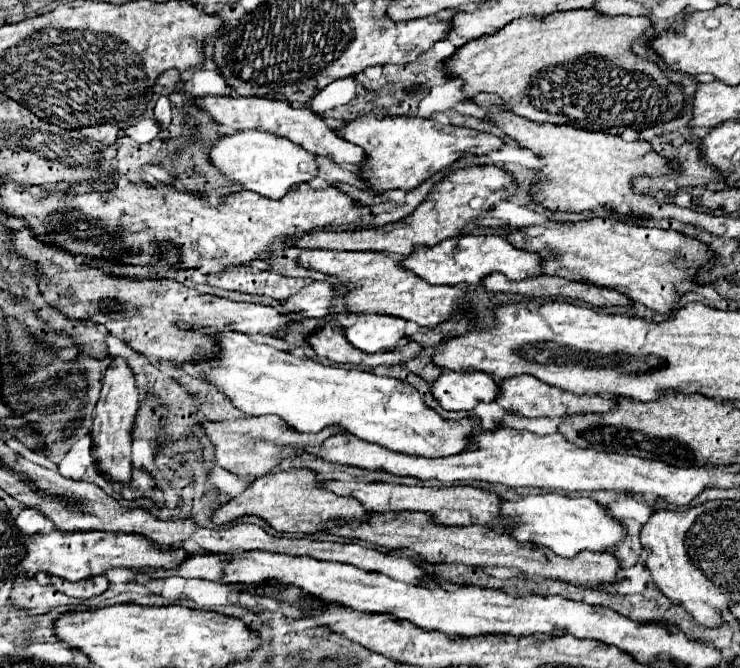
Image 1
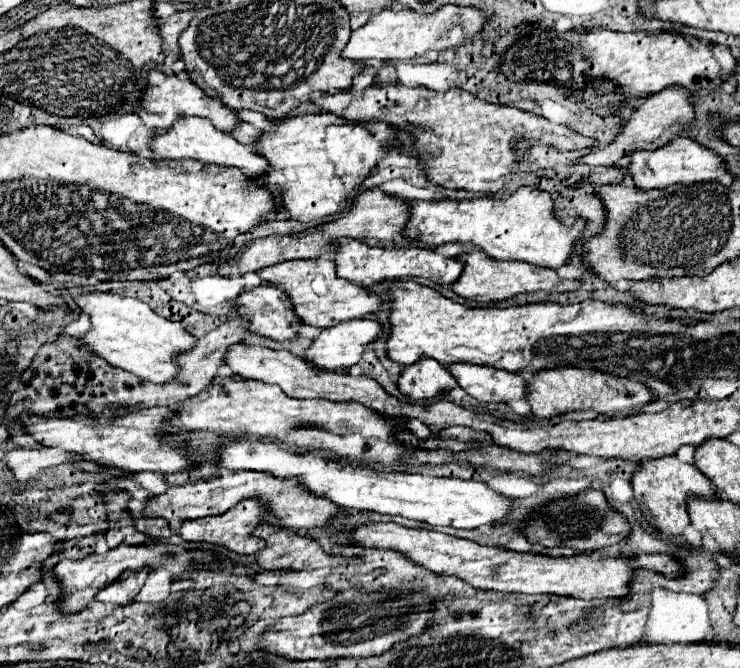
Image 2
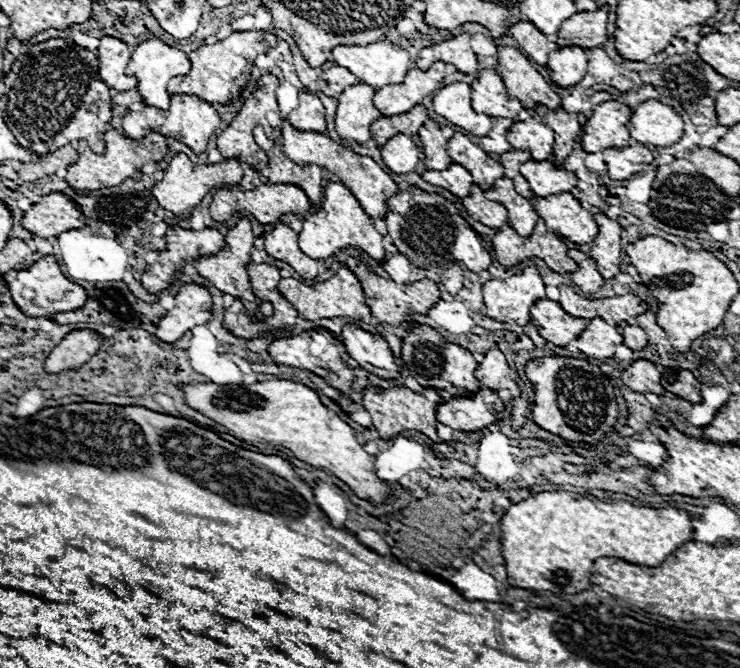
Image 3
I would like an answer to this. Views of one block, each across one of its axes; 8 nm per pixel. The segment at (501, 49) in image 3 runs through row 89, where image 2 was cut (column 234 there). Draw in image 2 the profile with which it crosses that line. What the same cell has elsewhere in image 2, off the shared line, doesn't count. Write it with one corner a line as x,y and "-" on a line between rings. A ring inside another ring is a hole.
242,500
240,504
236,504
236,508
230,508
220,516
208,516
204,520
186,520
178,534
188,542
212,542
226,546
238,554
256,554
260,548
264,548
264,540
254,536
254,530
258,524
264,522
264,516
268,516
266,512
268,510
264,508
264,504
260,504
260,500

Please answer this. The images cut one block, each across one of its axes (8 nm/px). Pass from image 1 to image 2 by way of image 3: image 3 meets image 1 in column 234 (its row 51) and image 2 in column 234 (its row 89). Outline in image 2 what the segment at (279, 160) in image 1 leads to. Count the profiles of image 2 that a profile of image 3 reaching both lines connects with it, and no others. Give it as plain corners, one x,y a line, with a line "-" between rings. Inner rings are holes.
180,118
166,134
156,136
150,142
150,148
158,152
164,160
200,160
202,164
218,164
218,166
236,166
248,176
260,176
262,172
268,172
270,164
264,156
256,152
246,152
246,146
240,144
232,134
216,130
208,120
204,118

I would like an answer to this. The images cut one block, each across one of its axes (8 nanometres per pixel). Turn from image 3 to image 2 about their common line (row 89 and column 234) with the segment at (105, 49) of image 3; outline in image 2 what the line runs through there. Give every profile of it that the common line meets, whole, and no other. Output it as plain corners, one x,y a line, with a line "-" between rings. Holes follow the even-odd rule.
156,70
148,72
148,88
146,88
146,92
142,96
142,104
136,112
140,114
140,118
144,120
144,124
150,130
170,128
178,118
186,118
186,116
208,118
214,124
214,128
218,128
222,132
234,132
242,122
234,110
228,110
228,106
222,100
208,96
192,80
178,80
176,76
166,76
166,74
156,72

